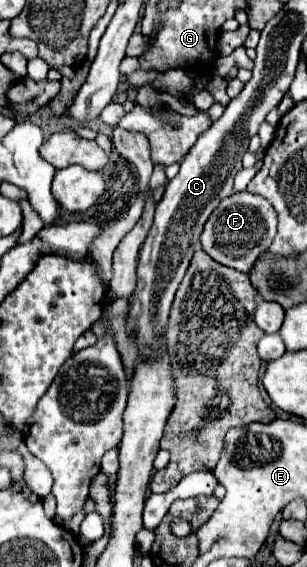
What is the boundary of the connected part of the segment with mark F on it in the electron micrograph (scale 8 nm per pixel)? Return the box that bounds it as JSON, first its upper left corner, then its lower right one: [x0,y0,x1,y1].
[200,191,278,273]

